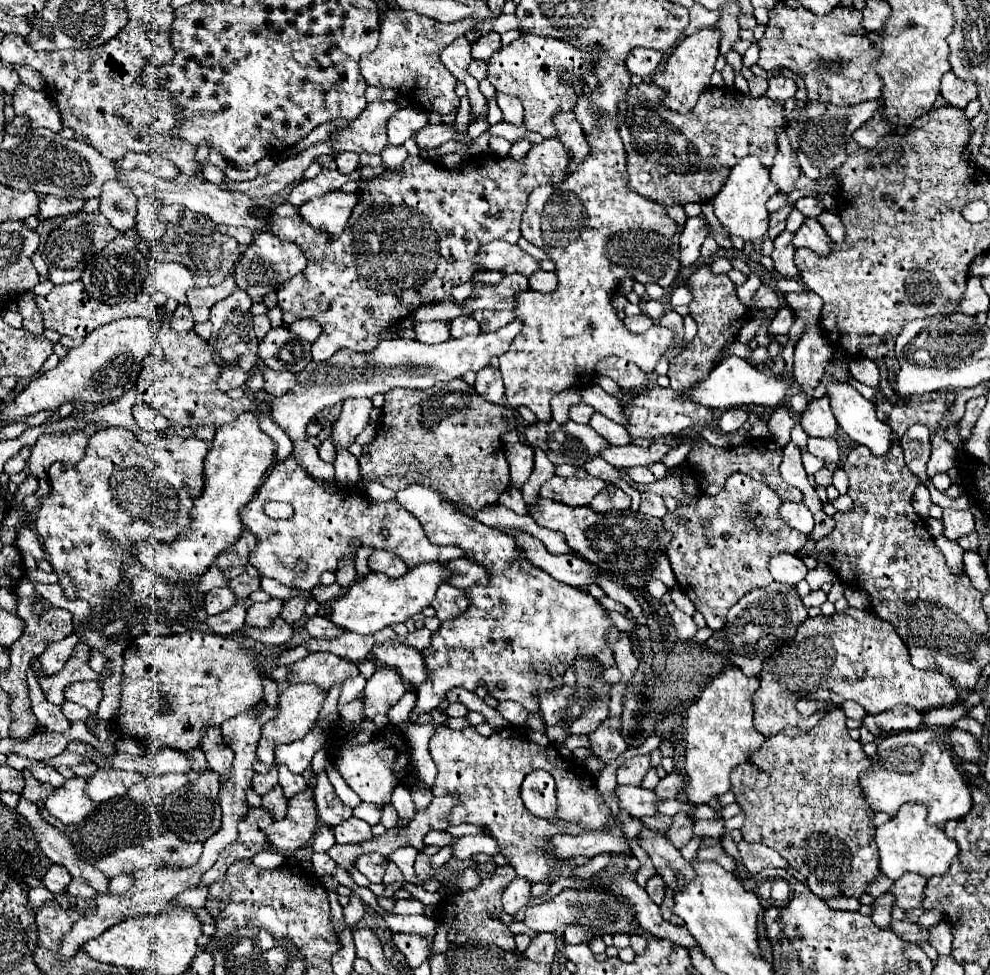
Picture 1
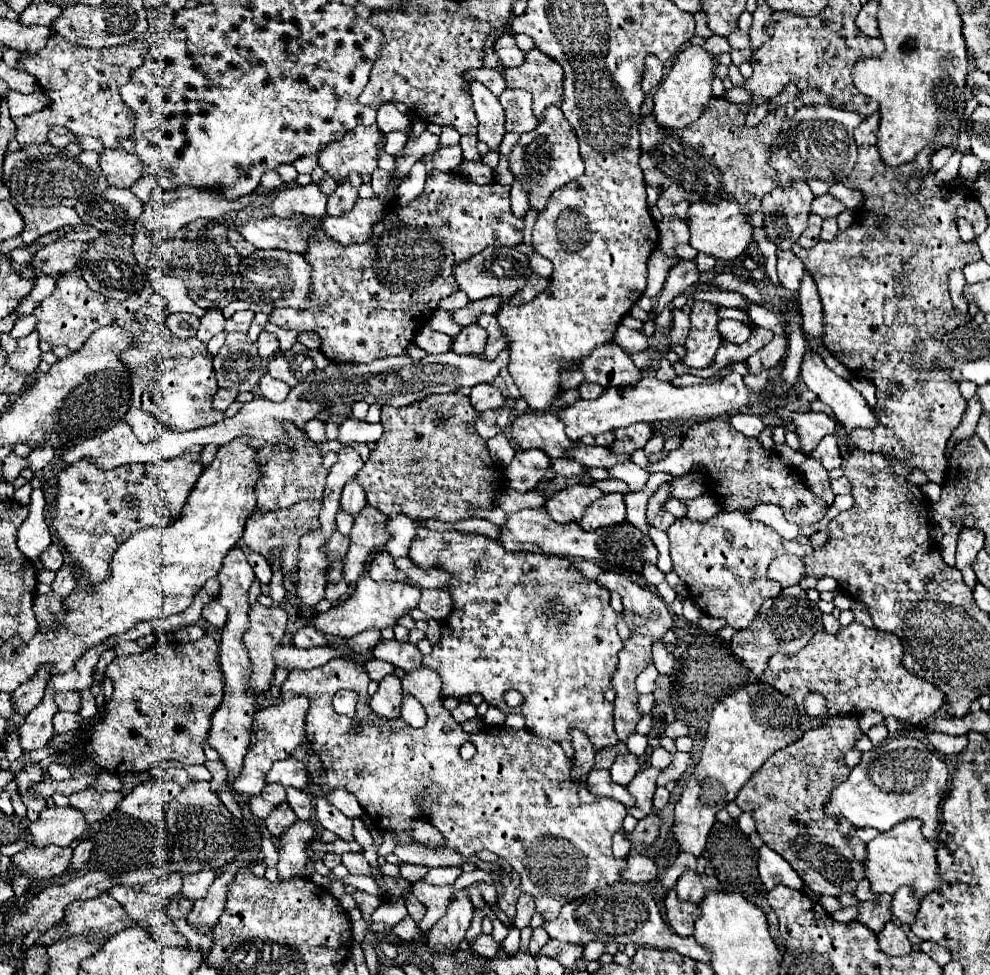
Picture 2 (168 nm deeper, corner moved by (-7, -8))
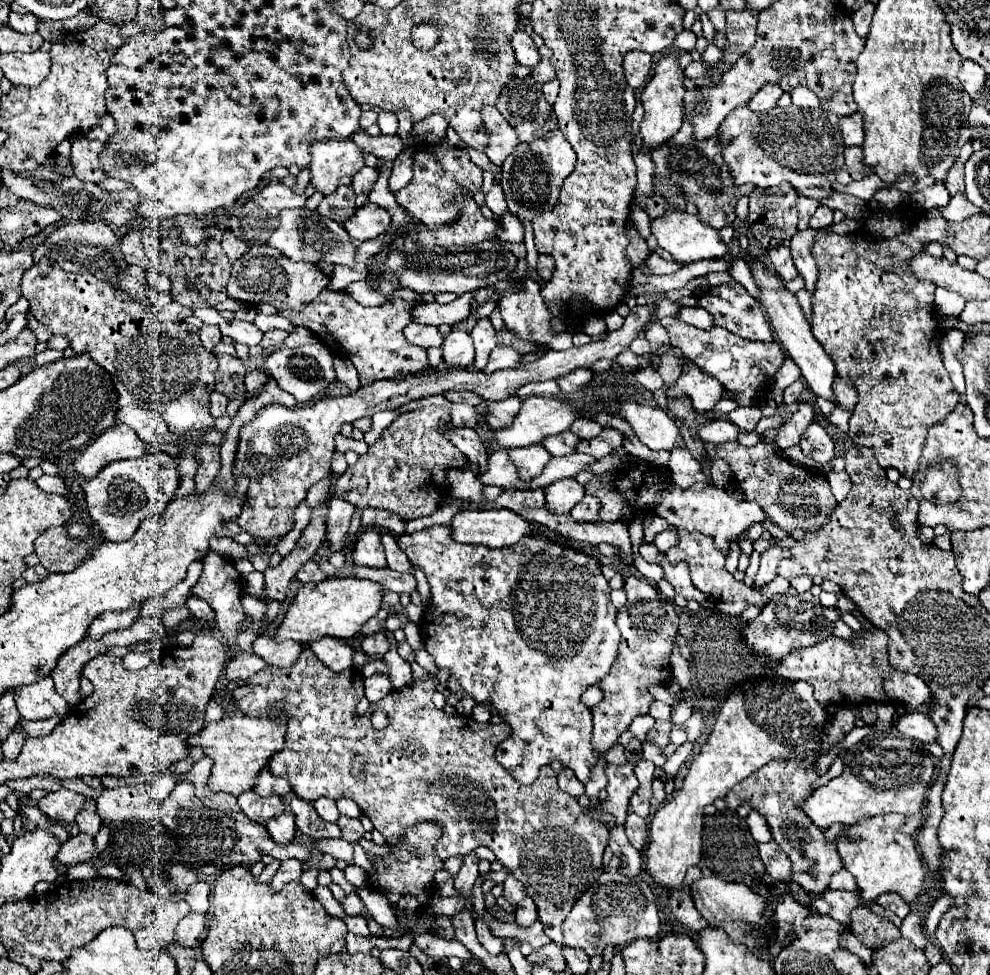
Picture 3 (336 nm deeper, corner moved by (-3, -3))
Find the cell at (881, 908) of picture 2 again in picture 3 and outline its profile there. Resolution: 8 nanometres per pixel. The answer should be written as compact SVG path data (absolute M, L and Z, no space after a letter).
M828 890L824 894L824 900L832 906L830 916L834 920L838 920L840 924L848 926L850 924L850 914L854 908L862 906L862 900L858 896L858 892L840 892L840 890Z

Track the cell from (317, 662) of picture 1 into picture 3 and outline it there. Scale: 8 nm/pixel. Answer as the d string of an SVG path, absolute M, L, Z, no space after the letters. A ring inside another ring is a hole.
M306 648L294 666L268 666L264 672L254 674L246 686L234 688L232 696L246 716L274 716L270 702L278 700L284 704L284 712L288 716L286 744L282 752L272 756L268 766L272 774L290 780L292 790L300 798L310 802L320 796L334 800L340 796L352 798L360 806L362 814L372 820L374 828L392 846L404 842L404 832L426 818L442 828L442 836L434 846L434 852L440 860L466 856L478 846L488 846L502 866L526 886L528 896L536 902L538 920L542 922L546 936L556 944L562 944L562 922L566 914L584 894L584 890L588 890L602 874L602 854L608 846L608 826L594 820L592 810L582 808L576 798L558 788L556 772L550 766L540 768L536 782L518 784L504 766L498 766L494 758L498 744L510 736L512 728L504 722L480 724L472 716L446 716L446 712L432 704L436 682L436 676L428 674L426 680L412 680L402 690L392 690L386 698L376 702L372 710L384 710L390 718L390 724L384 730L372 728L370 712L360 718L356 714L357 704L364 697L363 678L352 670L338 673L330 670ZM352 754L362 754L364 762L368 764L366 780L352 778Z

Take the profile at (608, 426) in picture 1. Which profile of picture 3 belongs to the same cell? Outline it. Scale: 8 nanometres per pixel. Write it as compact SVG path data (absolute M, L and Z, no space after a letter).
M576 420L576 424L572 424L570 430L582 440L588 440L588 438L596 438L602 432L602 426L596 420Z

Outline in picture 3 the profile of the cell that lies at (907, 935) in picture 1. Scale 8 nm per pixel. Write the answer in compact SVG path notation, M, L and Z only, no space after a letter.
M860 906L856 912L852 912L850 930L868 948L880 948L884 944L900 940L900 930L888 918L878 916L866 906Z

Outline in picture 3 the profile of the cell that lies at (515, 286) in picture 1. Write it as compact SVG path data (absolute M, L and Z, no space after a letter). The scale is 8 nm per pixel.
M464 292L450 304L438 304L438 302L416 304L412 310L412 320L420 324L432 324L432 326L442 326L442 324L454 326L468 318L474 306L474 296L476 292Z

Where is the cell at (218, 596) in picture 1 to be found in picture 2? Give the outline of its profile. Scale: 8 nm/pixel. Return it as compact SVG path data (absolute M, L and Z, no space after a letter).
M214 599L214 601L210 601L208 605L204 605L204 609L202 609L202 617L204 617L210 625L214 625L214 627L220 629L220 627L226 623L228 613L226 613L226 609L218 603L218 599Z

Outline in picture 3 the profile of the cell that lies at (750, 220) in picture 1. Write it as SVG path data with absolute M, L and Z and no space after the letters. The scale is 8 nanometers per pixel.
M670 212L664 214L656 220L650 220L652 226L652 236L656 238L658 246L664 248L674 256L676 262L690 264L696 260L712 260L712 258L724 258L730 250L728 244L720 240L720 232L712 226L706 226L698 214L688 214L688 212Z

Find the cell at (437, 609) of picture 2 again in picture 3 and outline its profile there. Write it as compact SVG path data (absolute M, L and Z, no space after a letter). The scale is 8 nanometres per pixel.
M354 566L354 576L362 576L362 578L368 578L368 580L374 580L378 584L382 584L384 590L390 590L390 592L398 592L398 594L412 594L416 590L416 582L414 582L414 576L412 574L400 574L400 572L394 572L390 568L358 568Z

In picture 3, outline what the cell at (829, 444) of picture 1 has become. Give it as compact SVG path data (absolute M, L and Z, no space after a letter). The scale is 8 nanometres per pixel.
M816 422L810 424L808 430L804 432L804 436L800 438L800 448L808 458L812 458L820 464L826 464L834 458L834 442L828 436L828 432Z

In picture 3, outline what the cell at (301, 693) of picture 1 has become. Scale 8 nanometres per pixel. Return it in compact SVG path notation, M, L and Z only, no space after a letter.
M230 712L218 722L210 722L188 740L190 746L204 748L206 756L214 760L212 774L208 780L208 788L212 792L228 792L232 796L240 796L246 790L256 786L258 772L272 760L276 752L284 748L284 734L286 734L286 718L284 716L246 716L242 712Z

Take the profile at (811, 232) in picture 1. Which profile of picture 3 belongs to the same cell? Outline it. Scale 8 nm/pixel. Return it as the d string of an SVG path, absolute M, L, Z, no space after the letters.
M802 198L798 200L798 214L800 214L800 222L798 222L798 230L806 230L808 228L808 220L810 216L816 212L816 208L820 206L820 202L812 200L812 198Z

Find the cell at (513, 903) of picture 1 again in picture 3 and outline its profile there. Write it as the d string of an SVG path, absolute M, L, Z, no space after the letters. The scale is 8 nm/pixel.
M524 898L524 900L516 906L514 916L516 916L516 924L518 924L518 926L532 926L532 924L536 922L536 918L538 918L538 914L536 914L536 904L532 902L532 898Z

